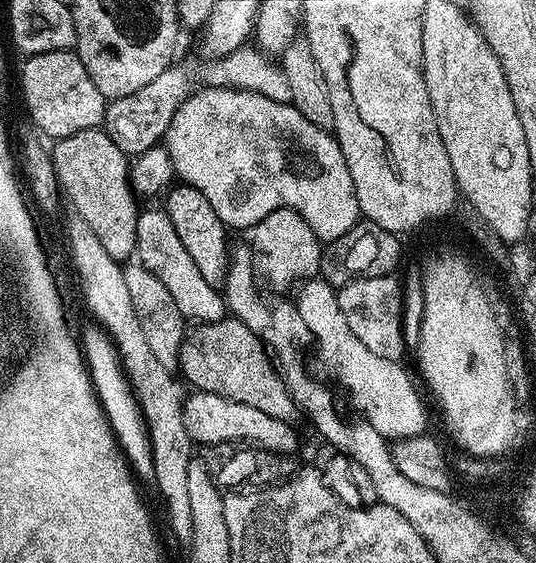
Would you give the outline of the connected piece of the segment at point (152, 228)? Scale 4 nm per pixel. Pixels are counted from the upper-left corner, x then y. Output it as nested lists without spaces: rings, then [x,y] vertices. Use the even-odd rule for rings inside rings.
[[[143,210],[139,214],[136,227],[136,259],[163,282],[186,321],[193,321],[195,324],[218,323],[227,318],[227,303],[223,292],[204,281],[203,274],[196,269],[196,264],[192,261],[191,254],[184,249],[166,210]]]

